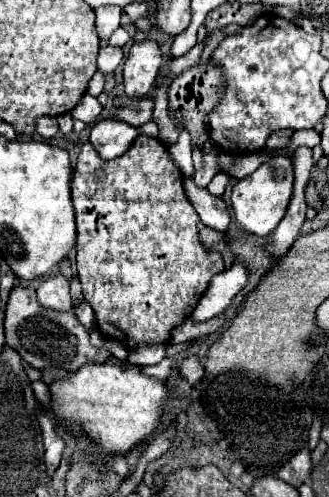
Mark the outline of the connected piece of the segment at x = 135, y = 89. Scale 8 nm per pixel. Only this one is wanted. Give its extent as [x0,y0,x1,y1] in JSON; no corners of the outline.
[124,39,162,99]

